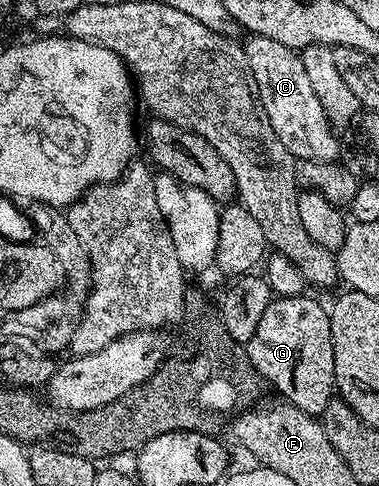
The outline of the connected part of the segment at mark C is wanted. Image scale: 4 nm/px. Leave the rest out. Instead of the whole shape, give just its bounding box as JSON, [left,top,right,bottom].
[242,35,341,162]

